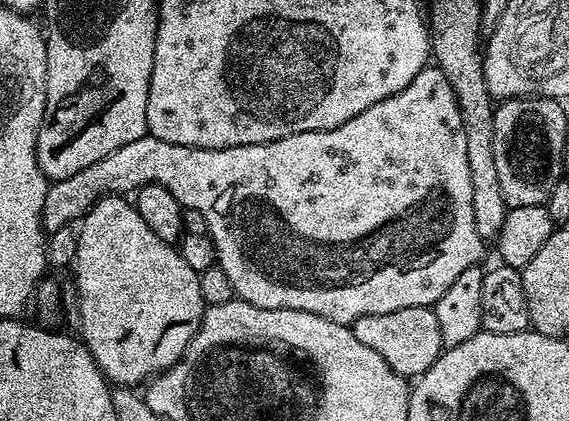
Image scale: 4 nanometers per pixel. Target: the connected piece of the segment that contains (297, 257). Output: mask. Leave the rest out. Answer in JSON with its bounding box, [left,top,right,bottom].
[42,65,484,326]

